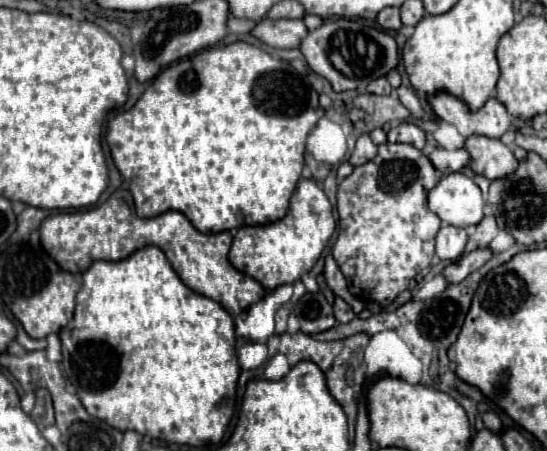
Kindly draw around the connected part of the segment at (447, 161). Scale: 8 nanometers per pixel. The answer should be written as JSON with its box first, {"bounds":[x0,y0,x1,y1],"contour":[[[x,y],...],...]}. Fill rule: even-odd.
{"bounds":[428,147,470,175],"contour":[[[436,147],[430,157],[428,157],[434,165],[434,169],[440,173],[440,175],[448,175],[448,173],[454,173],[454,171],[460,171],[464,165],[468,165],[470,161],[470,155],[466,155],[466,149],[442,149],[442,147]]]}

